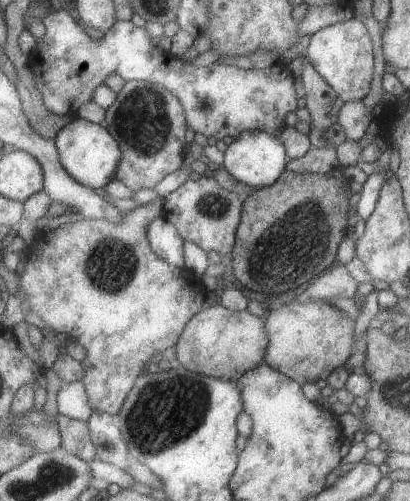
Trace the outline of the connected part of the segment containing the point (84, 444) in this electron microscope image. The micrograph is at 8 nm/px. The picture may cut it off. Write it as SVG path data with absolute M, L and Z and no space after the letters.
M61 413L59 424L64 438L64 448L89 462L98 459L99 451L89 421L74 419Z

